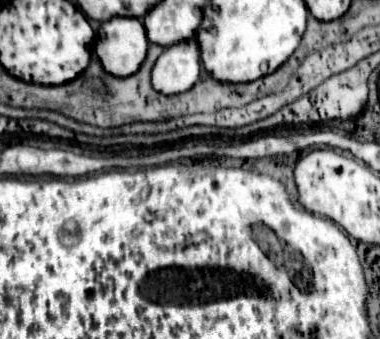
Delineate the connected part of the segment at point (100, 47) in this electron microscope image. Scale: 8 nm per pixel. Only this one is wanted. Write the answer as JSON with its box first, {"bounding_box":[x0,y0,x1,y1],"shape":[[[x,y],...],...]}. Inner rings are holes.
{"bounding_box":[95,16,147,78],"shape":[[[115,16],[101,24],[95,44],[97,58],[105,72],[125,78],[139,70],[147,54],[147,36],[139,20]]]}

